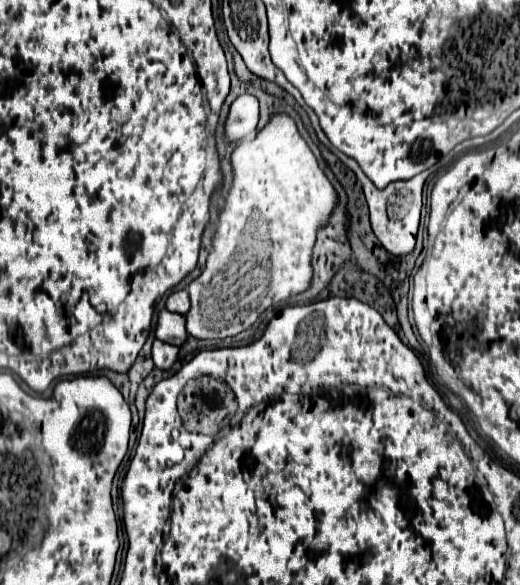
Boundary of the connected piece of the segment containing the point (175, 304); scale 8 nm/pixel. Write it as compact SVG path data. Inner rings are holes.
M174 291L174 293L170 293L168 299L166 299L166 309L184 315L184 313L190 309L188 291Z

